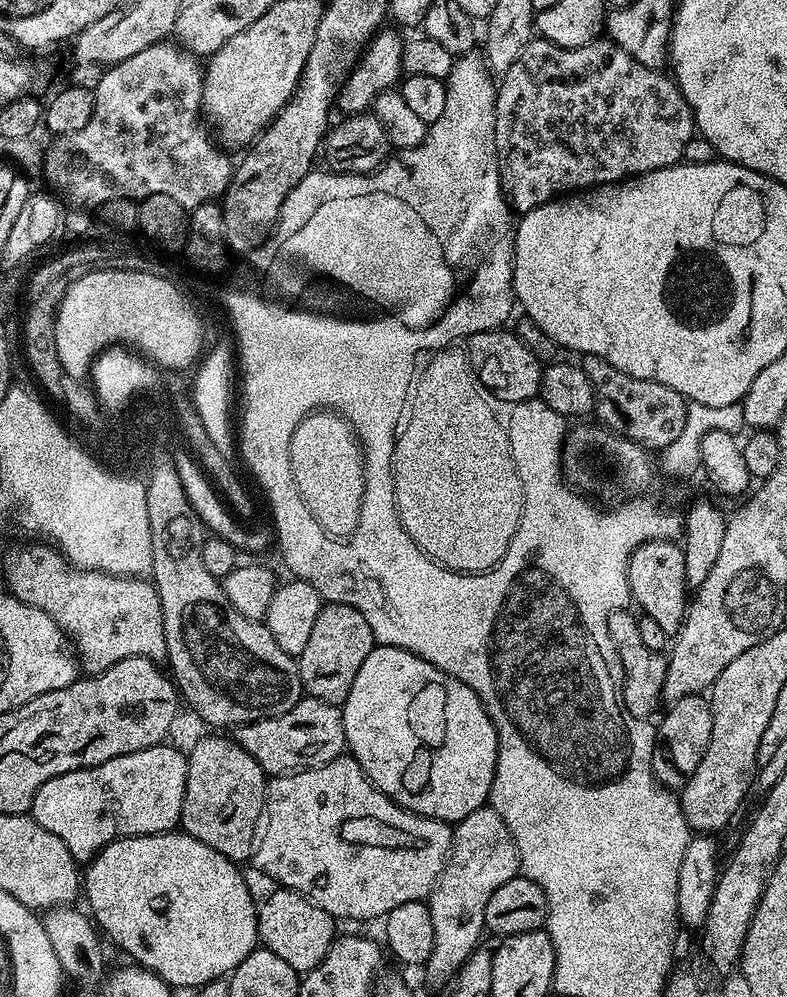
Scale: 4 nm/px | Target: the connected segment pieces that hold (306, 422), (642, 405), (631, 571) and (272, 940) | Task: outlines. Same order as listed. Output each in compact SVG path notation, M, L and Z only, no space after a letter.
M317 410L308 415L294 430L290 464L299 494L315 520L322 520L332 532L348 532L356 520L358 498L364 494L363 449L352 425L332 410Z
M584 356L582 367L596 391L595 419L605 428L649 450L663 450L682 434L689 401L678 390L670 390L670 386L662 386L662 382L639 380L630 374L622 374L622 370L597 356Z
M647 540L638 546L628 563L628 590L634 604L636 600L641 608L639 611L654 618L670 638L675 637L684 624L690 603L683 547L670 540Z
M277 887L275 891L265 898L264 905L259 905L256 914L256 935L259 943L278 954L278 958L284 959L295 972L307 974L322 962L322 958L326 958L338 935L337 921L301 892L281 887Z

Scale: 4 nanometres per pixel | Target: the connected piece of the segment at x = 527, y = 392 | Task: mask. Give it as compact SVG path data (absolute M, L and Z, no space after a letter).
M493 330L474 334L467 337L466 351L470 366L480 381L480 387L497 401L509 400L512 406L519 406L523 400L534 400L539 397L544 373L542 361L530 354L530 350L521 342L515 331Z

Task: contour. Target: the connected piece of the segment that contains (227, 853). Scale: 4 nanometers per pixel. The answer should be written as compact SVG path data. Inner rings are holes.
M224 734L204 736L187 753L186 794L180 801L179 827L206 842L227 860L243 862L254 852L258 825L264 814L266 774L262 766L235 739Z

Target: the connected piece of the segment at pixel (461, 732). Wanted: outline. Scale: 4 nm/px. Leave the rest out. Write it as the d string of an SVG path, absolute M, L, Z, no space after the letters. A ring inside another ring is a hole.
M376 646L366 658L366 662L362 662L358 674L354 674L354 686L350 686L348 697L345 698L342 705L342 711L344 713L344 743L347 751L358 762L358 766L362 766L362 770L368 775L374 787L382 794L389 796L400 808L426 818L458 822L462 818L466 818L466 814L474 814L474 810L488 804L490 786L494 782L496 763L498 762L498 746L500 745L498 734L490 714L484 708L484 703L478 698L478 694L474 694L474 690L470 690L470 686L458 682L458 678L438 670L430 662L415 656L413 652L407 652L401 648Z

